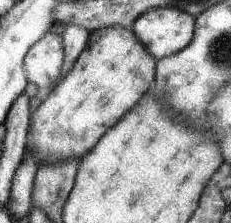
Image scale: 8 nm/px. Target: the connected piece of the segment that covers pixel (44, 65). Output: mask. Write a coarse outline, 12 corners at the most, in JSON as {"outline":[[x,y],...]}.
{"outline":[[47,31],[23,59],[40,94],[60,77],[60,34]]}

